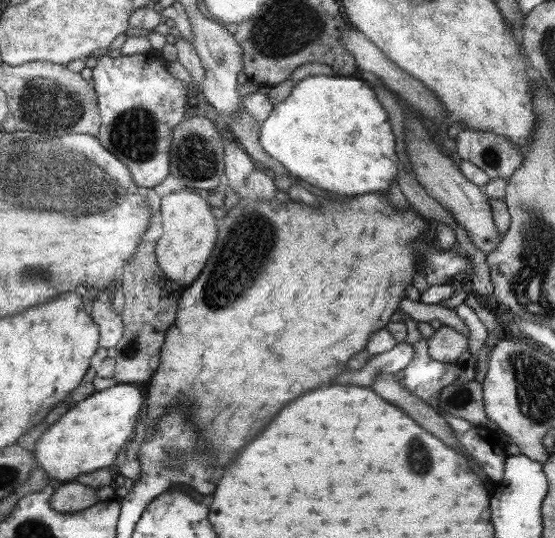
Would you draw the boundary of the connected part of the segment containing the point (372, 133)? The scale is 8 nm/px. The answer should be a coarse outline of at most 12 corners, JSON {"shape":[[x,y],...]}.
{"shape":[[309,76],[261,123],[311,186],[385,192],[387,112],[355,76]]}

